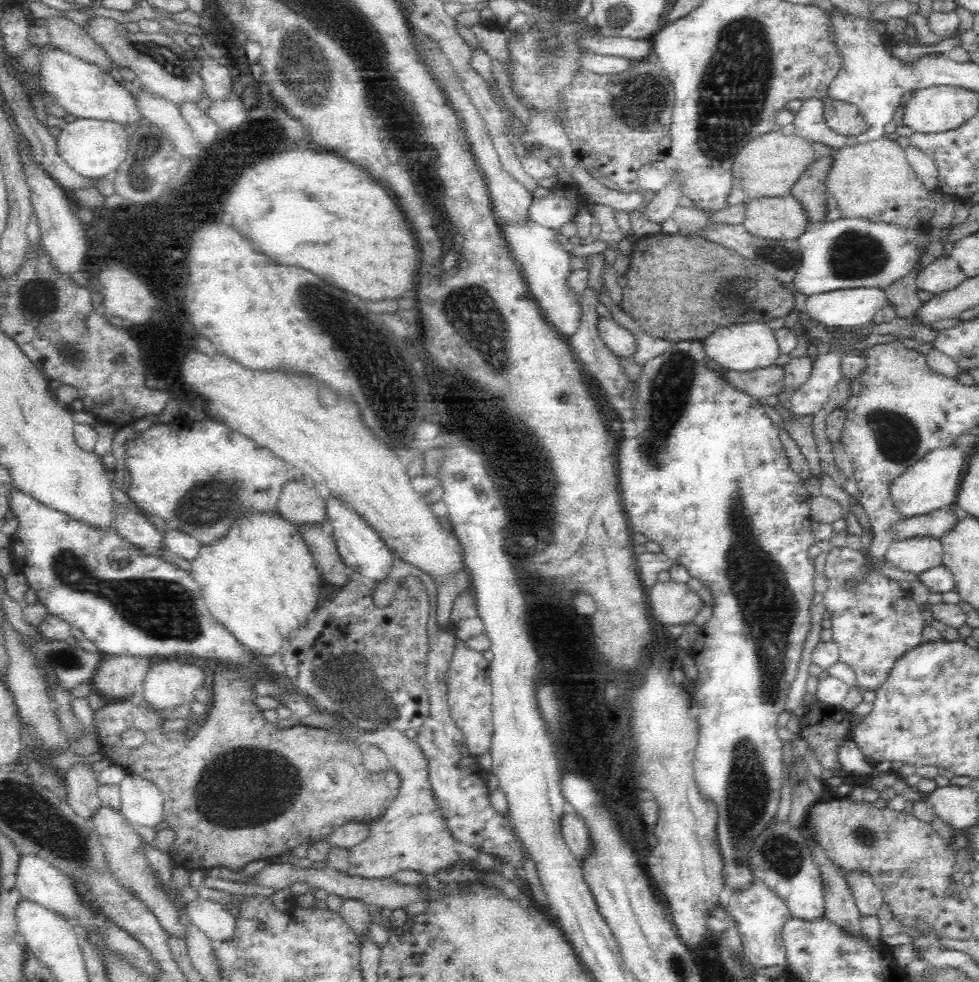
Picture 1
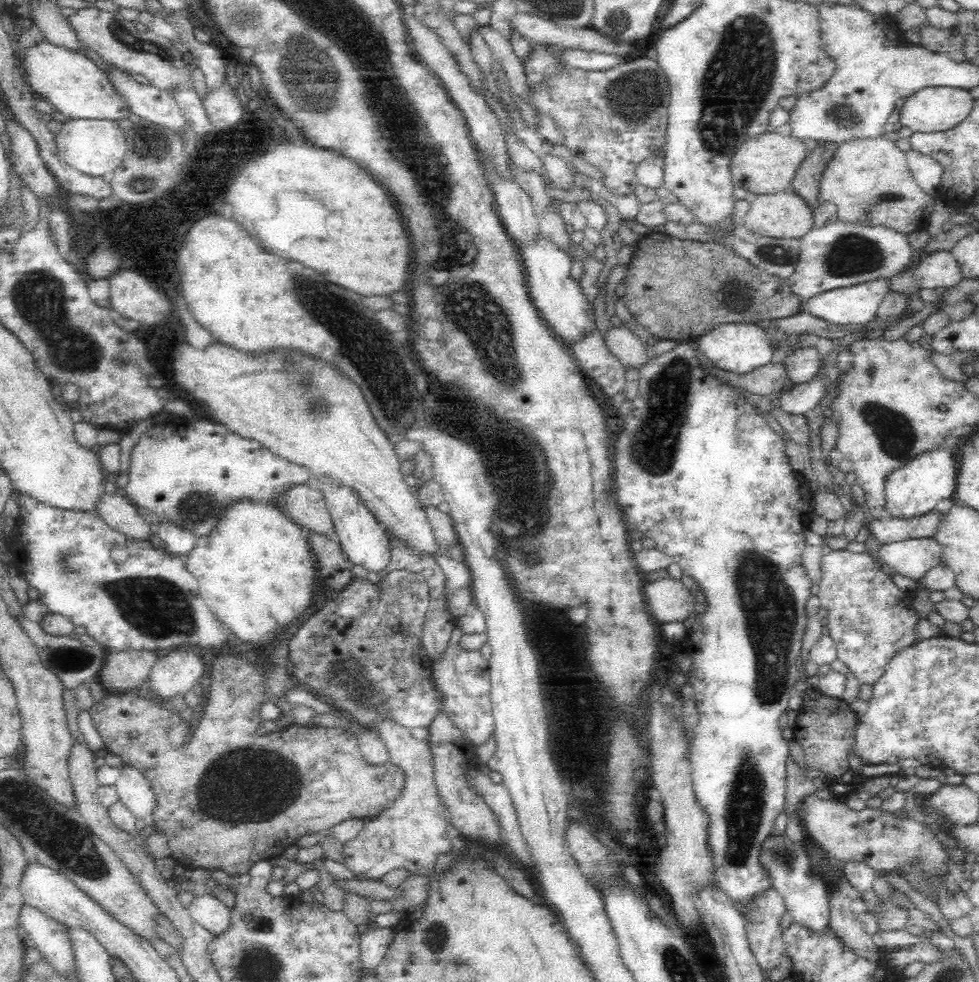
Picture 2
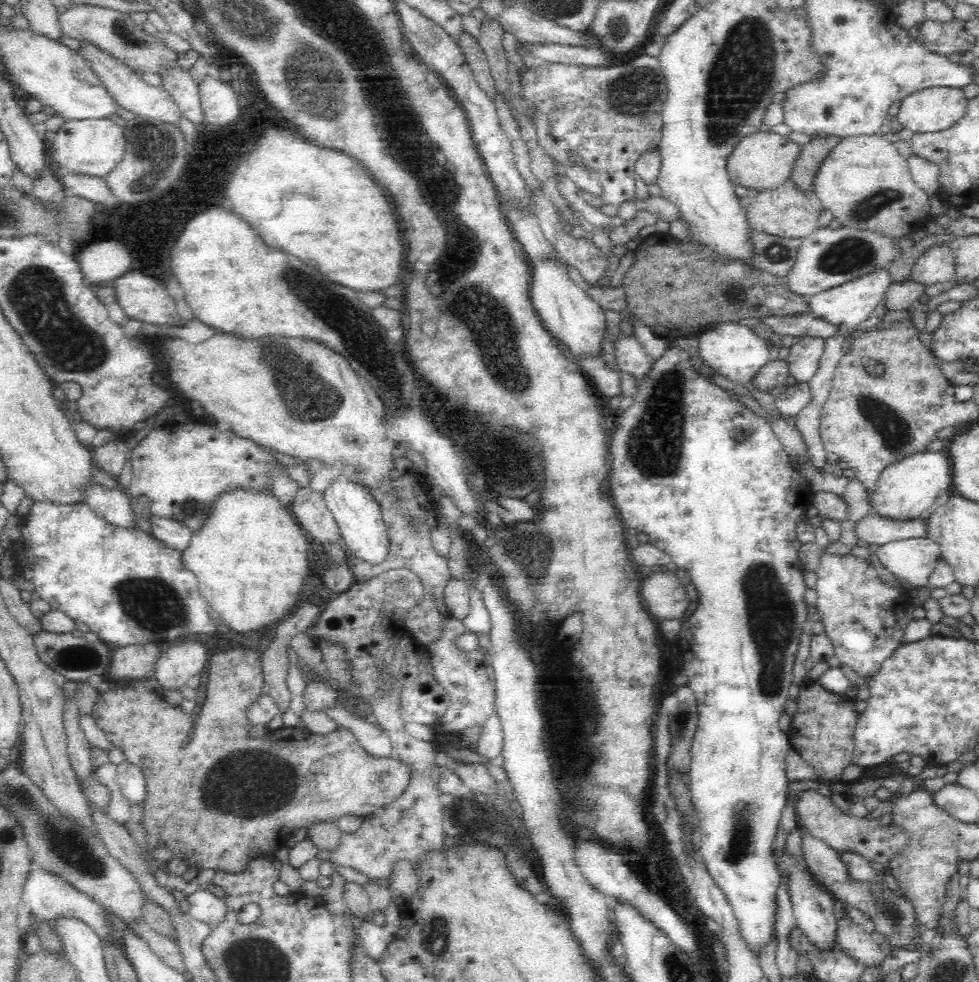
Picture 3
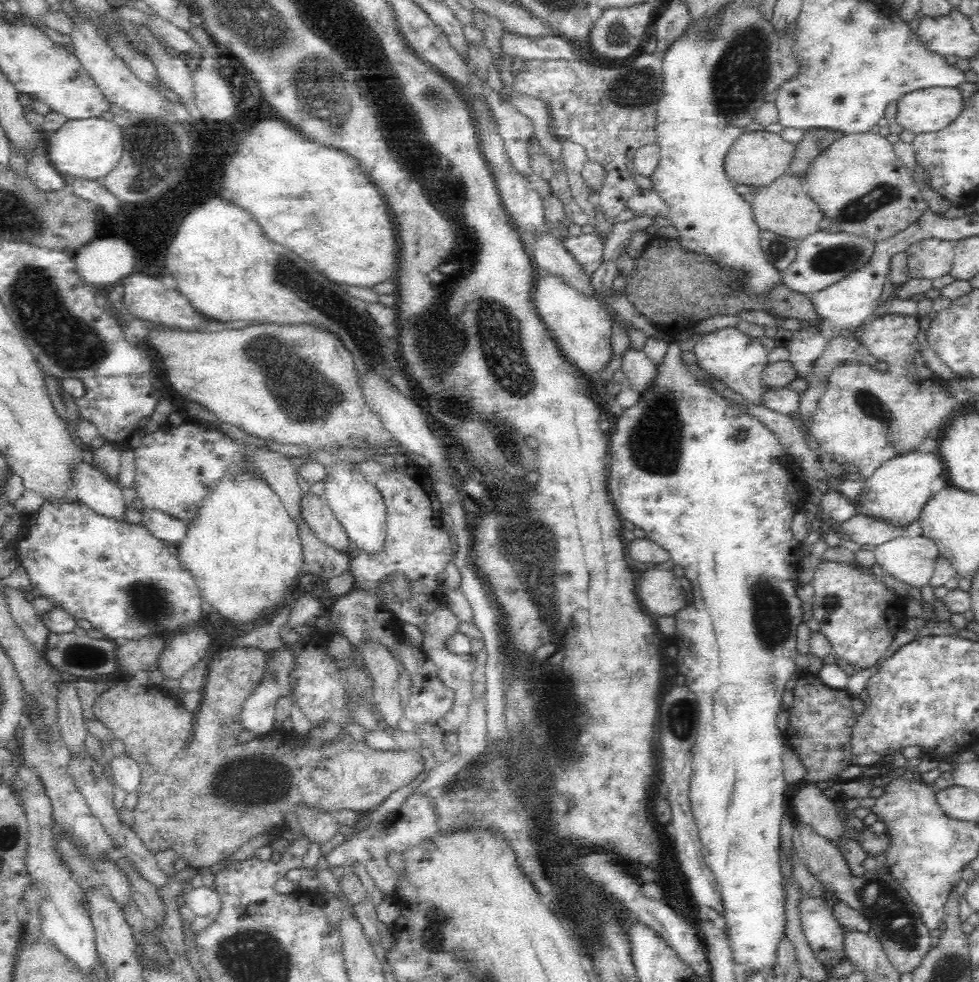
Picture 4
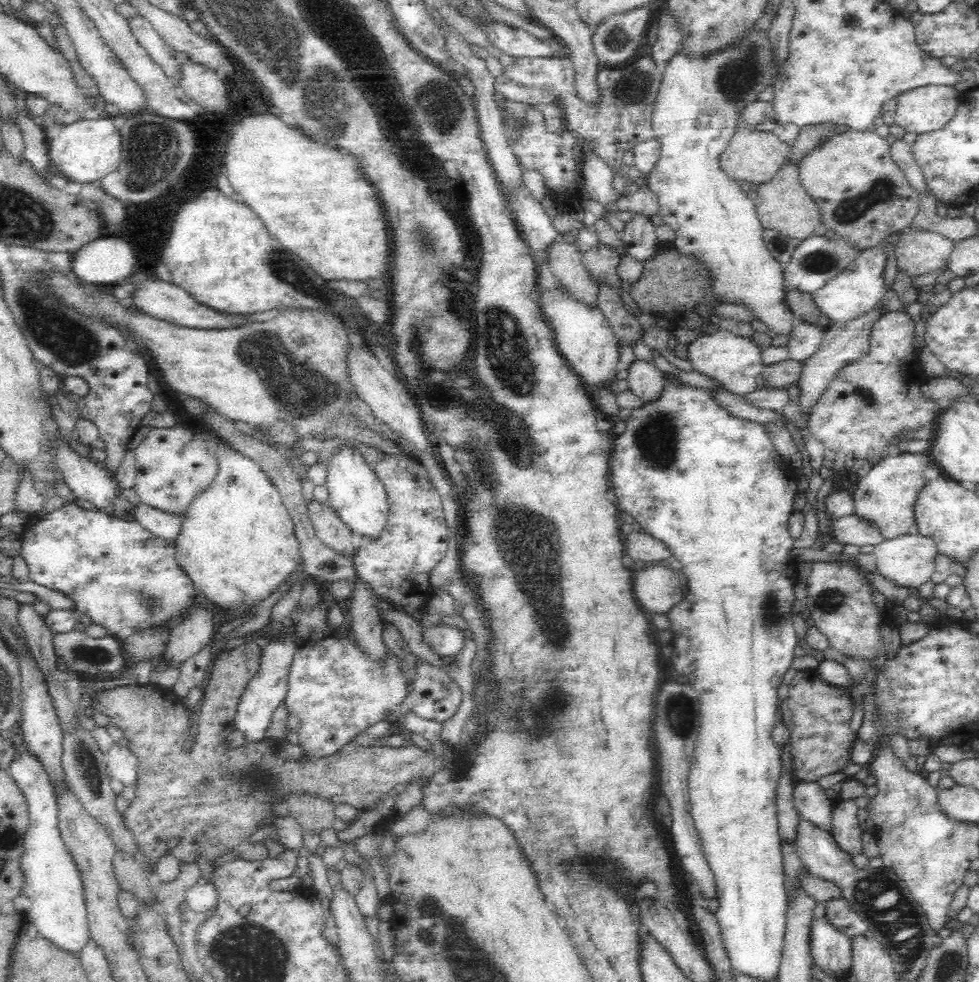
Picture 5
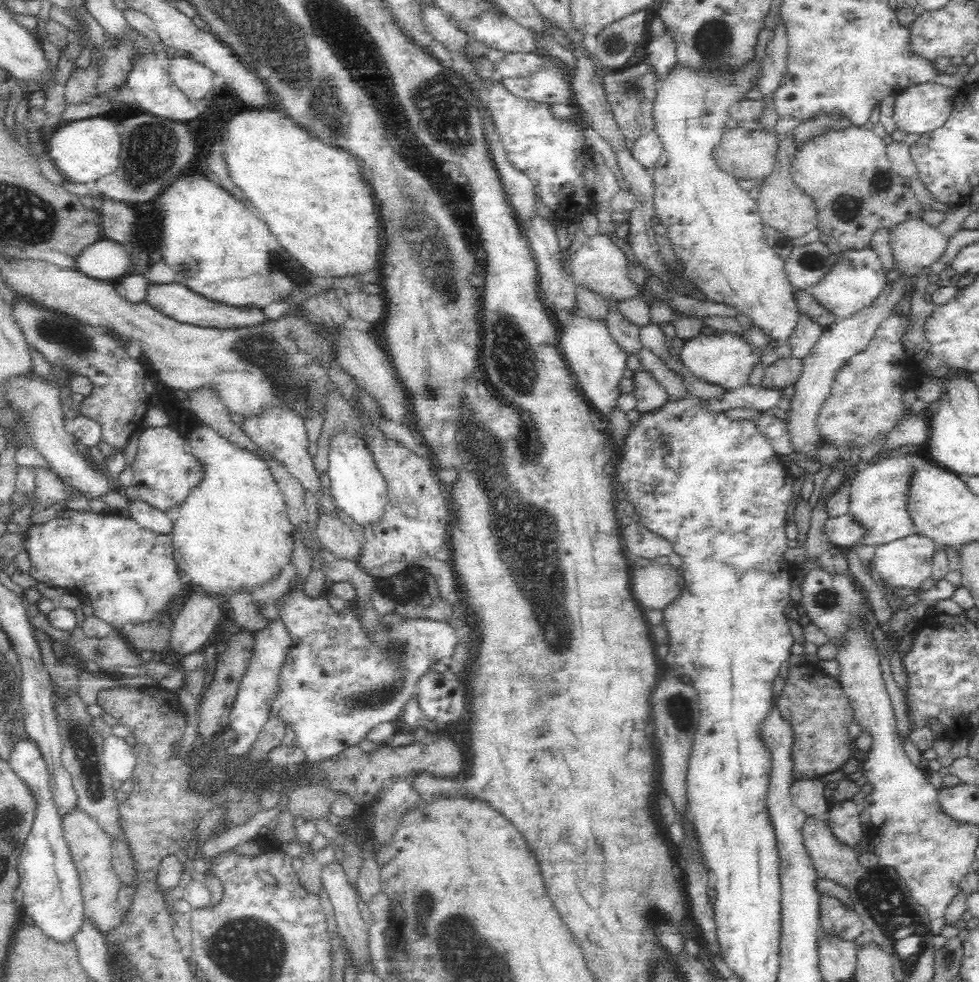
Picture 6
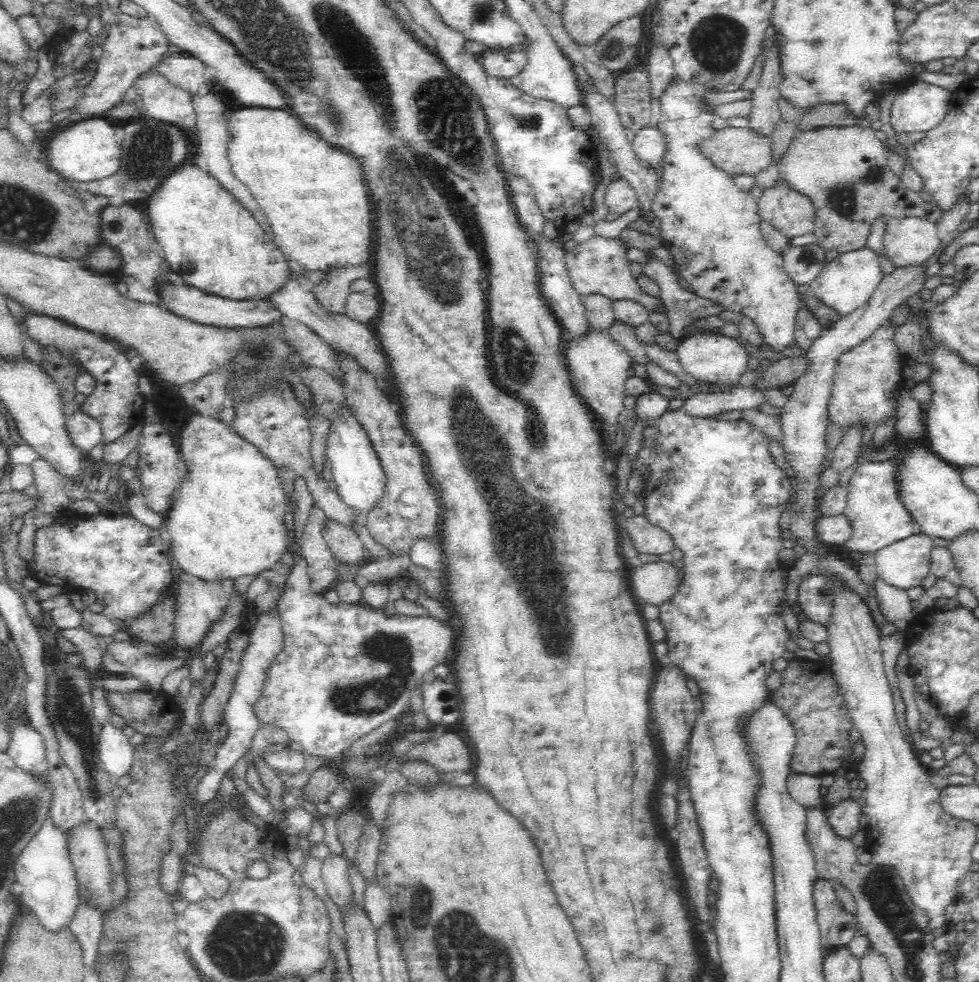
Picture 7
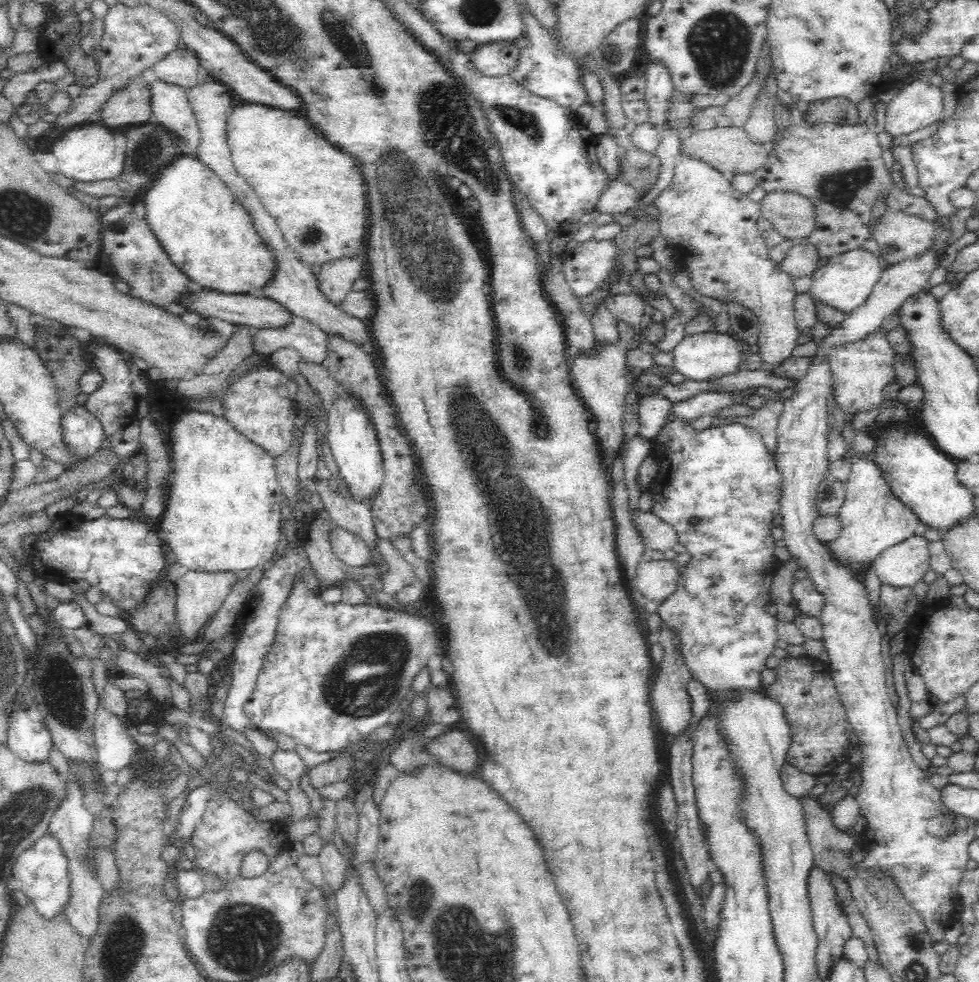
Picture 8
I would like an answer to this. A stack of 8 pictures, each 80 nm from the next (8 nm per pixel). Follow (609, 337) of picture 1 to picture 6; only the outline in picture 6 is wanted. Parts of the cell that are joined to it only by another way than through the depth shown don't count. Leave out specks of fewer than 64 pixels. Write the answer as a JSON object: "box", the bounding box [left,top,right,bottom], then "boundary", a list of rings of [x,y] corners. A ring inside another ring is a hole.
{"box":[633,371,669,415],"boundary":[[[635,371],[634,378],[637,384],[633,396],[636,398],[636,410],[640,415],[653,414],[669,402],[669,395],[650,371]]]}

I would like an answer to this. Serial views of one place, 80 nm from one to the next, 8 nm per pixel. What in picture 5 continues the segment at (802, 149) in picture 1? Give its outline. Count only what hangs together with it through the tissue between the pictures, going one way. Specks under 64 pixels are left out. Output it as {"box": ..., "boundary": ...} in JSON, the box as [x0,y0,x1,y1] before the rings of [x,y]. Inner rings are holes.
{"box":[718,126,790,184],"boundary":[[[739,126],[729,138],[725,149],[718,155],[721,169],[738,182],[762,184],[772,180],[783,160],[790,154],[790,144],[779,139],[772,131],[759,131],[756,128]]]}

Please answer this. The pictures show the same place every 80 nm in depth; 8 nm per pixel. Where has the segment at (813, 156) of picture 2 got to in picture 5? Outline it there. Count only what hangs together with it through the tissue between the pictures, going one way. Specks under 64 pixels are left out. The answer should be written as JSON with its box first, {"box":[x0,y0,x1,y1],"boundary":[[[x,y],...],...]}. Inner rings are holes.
{"box":[789,122,848,164],"boundary":[[[819,122],[818,124],[799,126],[800,132],[796,140],[793,140],[789,156],[797,164],[804,153],[812,150],[818,143],[827,139],[830,135],[848,130],[847,124]]]}

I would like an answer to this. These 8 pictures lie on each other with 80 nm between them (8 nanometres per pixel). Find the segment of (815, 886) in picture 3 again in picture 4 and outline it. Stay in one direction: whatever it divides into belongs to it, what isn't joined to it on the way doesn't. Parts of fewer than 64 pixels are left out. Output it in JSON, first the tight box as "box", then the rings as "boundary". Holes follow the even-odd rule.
{"box":[799,893,847,966],"boundary":[[[803,893],[803,900],[799,907],[801,926],[814,956],[820,964],[826,966],[840,966],[847,960],[845,931],[838,925],[830,909],[830,903],[820,899],[806,897]]]}

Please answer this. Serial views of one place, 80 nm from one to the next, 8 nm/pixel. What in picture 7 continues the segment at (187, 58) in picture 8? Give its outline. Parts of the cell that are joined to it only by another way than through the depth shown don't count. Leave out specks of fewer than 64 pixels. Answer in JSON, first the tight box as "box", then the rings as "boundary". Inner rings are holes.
{"box":[154,51,210,95],"boundary":[[[180,51],[167,53],[158,64],[155,64],[154,69],[168,82],[193,95],[210,86],[210,81],[204,78],[205,67],[198,57]]]}

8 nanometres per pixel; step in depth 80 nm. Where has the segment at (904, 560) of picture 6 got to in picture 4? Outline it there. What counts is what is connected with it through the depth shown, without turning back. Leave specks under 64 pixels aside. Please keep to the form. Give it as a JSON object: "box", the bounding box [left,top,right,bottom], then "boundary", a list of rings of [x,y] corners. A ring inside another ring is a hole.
{"box":[873,536,939,586],"boundary":[[[897,536],[873,550],[876,562],[896,580],[916,586],[929,584],[936,559],[939,557],[937,544],[925,536]]]}

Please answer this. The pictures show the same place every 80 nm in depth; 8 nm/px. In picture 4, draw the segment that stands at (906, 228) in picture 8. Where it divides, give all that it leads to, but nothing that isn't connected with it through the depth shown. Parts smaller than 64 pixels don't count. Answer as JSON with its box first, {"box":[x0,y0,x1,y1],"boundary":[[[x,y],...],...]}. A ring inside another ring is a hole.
{"box":[904,237,953,279],"boundary":[[[926,237],[910,244],[908,250],[904,250],[907,271],[910,279],[938,278],[949,272],[953,259],[953,246],[951,241],[936,237]]]}

